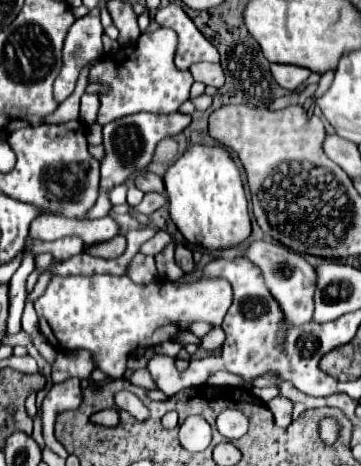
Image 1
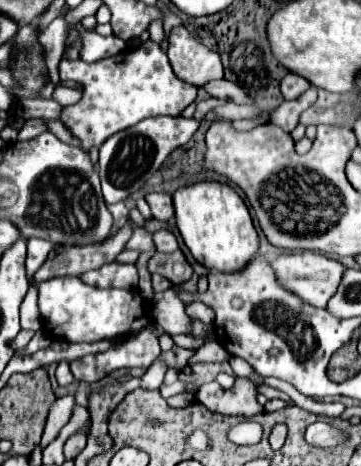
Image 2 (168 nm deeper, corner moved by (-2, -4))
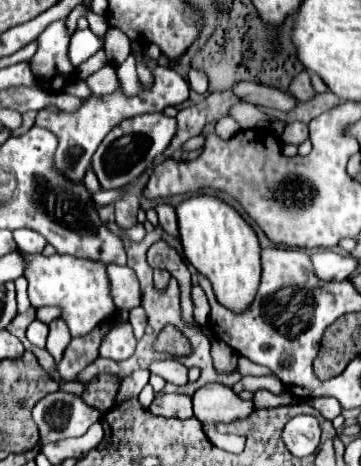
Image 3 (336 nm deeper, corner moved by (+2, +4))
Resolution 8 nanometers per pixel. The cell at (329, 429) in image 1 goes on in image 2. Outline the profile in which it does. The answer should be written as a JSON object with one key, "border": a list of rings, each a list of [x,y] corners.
{"border":[[[315,422],[309,424],[305,430],[305,442],[311,446],[319,446],[319,448],[329,448],[329,446],[337,446],[341,444],[343,436],[339,430],[335,430],[333,426],[325,424],[325,422]]]}

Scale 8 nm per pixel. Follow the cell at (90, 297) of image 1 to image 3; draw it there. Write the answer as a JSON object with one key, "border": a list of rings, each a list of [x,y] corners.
{"border":[[[29,254],[29,268],[25,278],[29,282],[29,300],[35,308],[39,306],[59,306],[61,318],[67,322],[73,338],[87,336],[101,322],[109,322],[117,314],[117,306],[111,296],[111,282],[107,276],[107,264],[101,260],[87,260],[67,254]]]}

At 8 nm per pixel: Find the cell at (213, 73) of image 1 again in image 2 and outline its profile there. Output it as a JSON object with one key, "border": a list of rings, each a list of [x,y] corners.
{"border":[[[213,80],[205,86],[205,90],[215,98],[223,98],[235,104],[253,104],[253,98],[245,96],[245,90],[229,80]]]}

